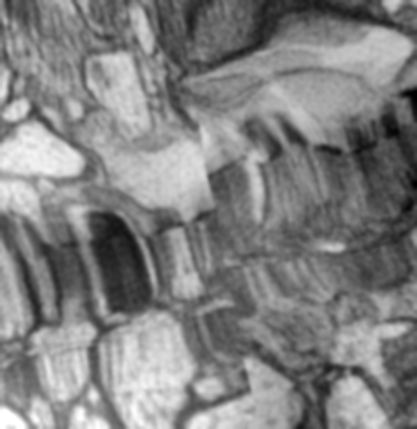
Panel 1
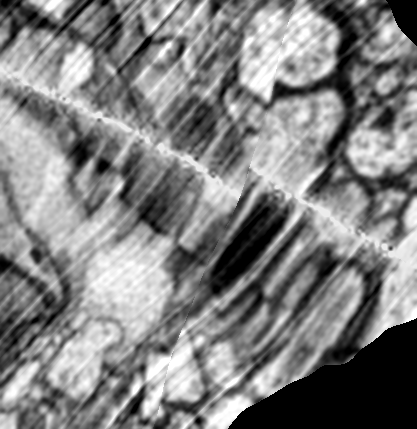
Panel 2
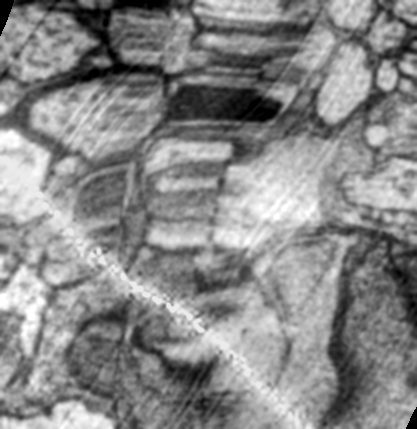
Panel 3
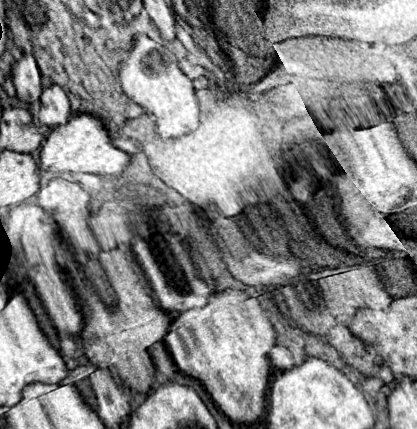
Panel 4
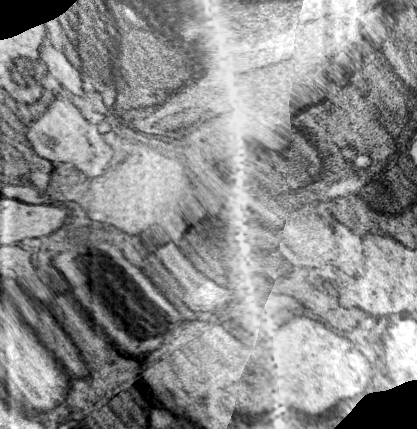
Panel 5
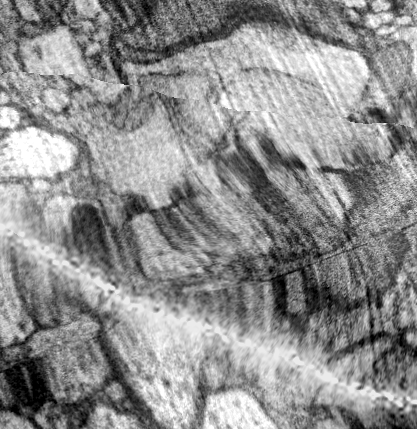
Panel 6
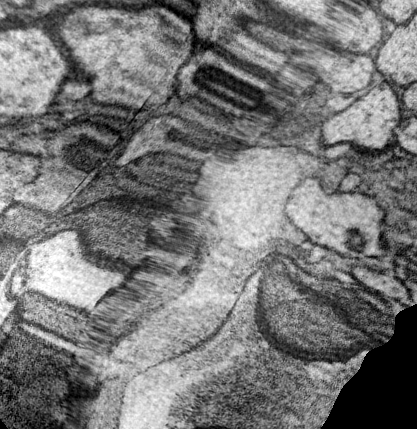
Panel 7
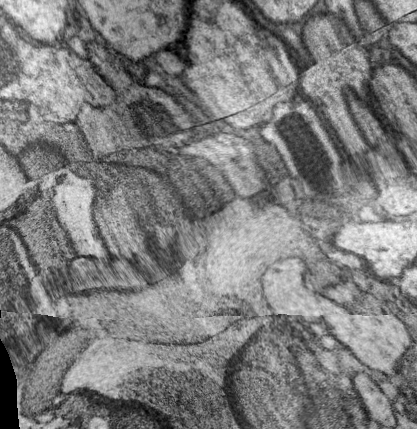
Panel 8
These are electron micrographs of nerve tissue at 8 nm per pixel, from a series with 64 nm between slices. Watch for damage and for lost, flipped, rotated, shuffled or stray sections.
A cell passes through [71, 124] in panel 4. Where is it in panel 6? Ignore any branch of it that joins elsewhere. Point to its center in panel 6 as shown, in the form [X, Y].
[33, 152]

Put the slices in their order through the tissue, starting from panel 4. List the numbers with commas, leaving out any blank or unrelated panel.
4, 7, 8, 2, 5, 1, 3, 6

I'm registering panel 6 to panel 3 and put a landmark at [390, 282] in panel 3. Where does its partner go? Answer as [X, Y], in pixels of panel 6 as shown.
[151, 17]

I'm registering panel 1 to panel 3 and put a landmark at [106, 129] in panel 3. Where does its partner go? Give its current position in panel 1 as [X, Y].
[157, 368]

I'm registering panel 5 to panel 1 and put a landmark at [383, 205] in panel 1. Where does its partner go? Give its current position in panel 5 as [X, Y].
[385, 125]

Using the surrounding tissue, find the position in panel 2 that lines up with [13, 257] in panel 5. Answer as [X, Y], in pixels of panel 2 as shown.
[221, 357]

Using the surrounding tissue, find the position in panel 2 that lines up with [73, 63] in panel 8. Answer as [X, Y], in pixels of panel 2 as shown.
[202, 20]

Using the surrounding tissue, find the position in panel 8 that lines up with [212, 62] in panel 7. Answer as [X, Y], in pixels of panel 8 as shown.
[303, 117]

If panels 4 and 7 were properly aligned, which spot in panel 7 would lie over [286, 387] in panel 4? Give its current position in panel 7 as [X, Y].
[52, 70]

